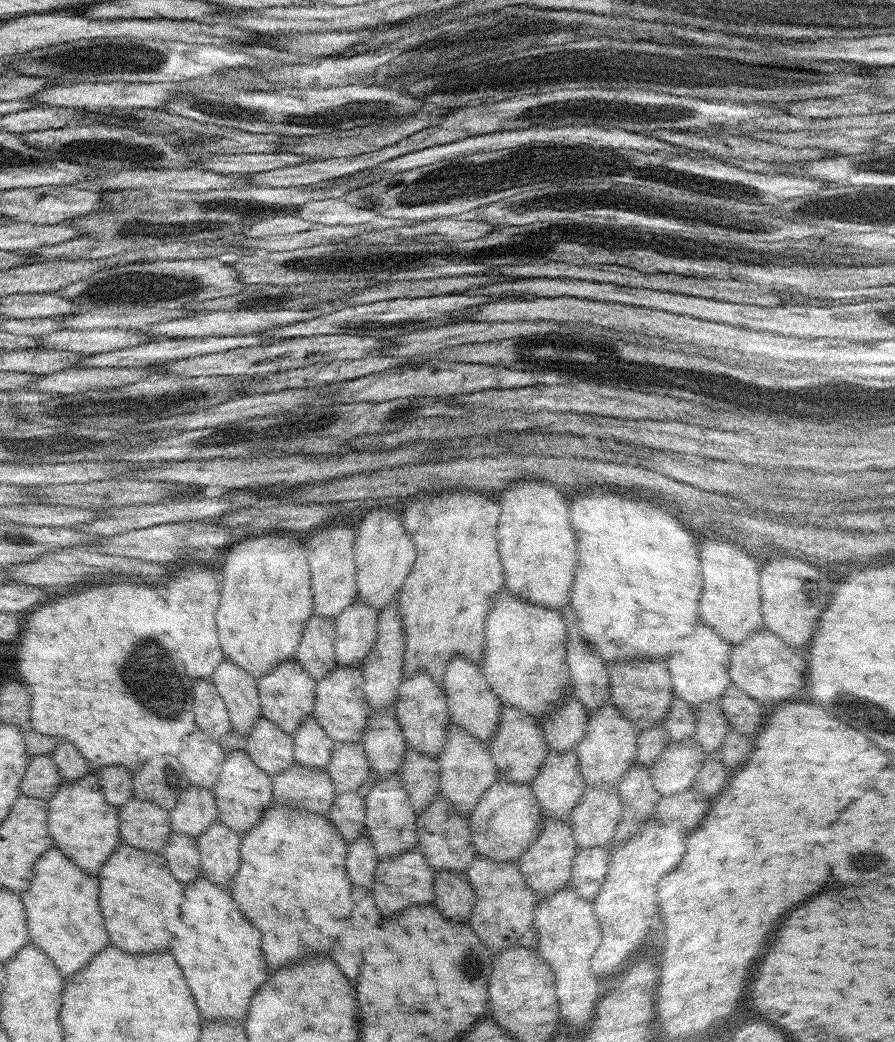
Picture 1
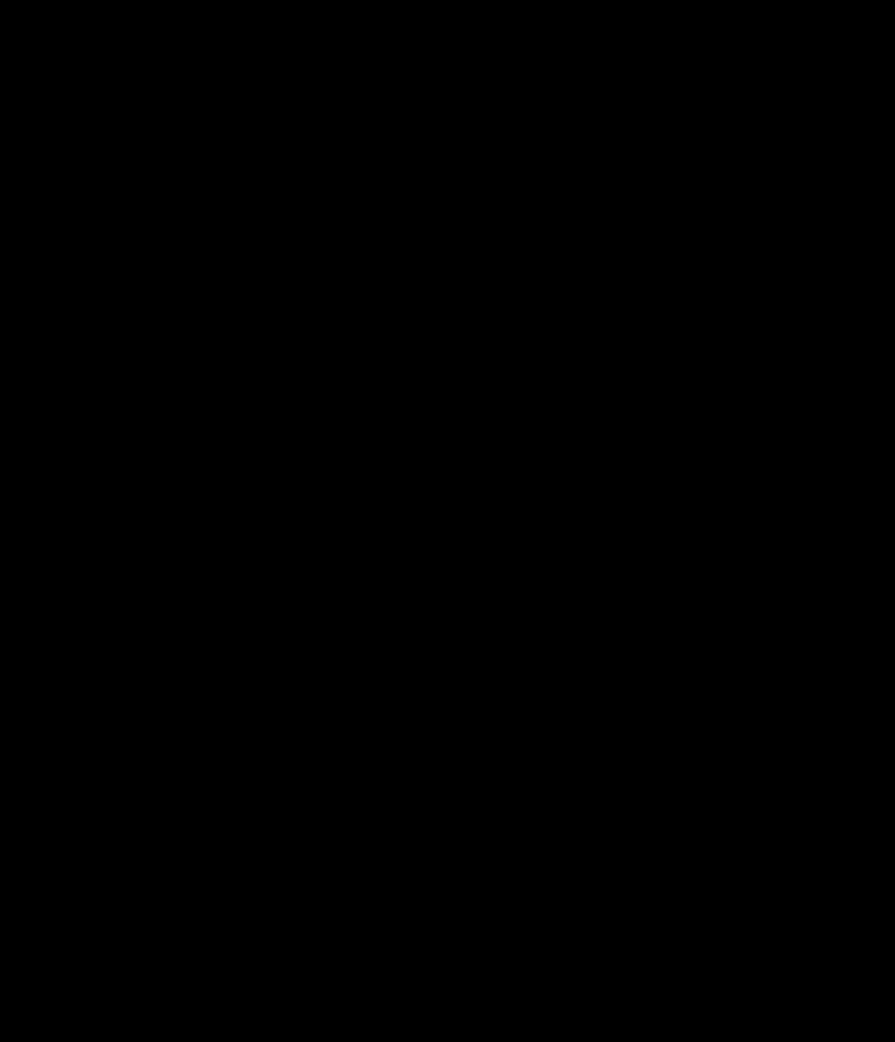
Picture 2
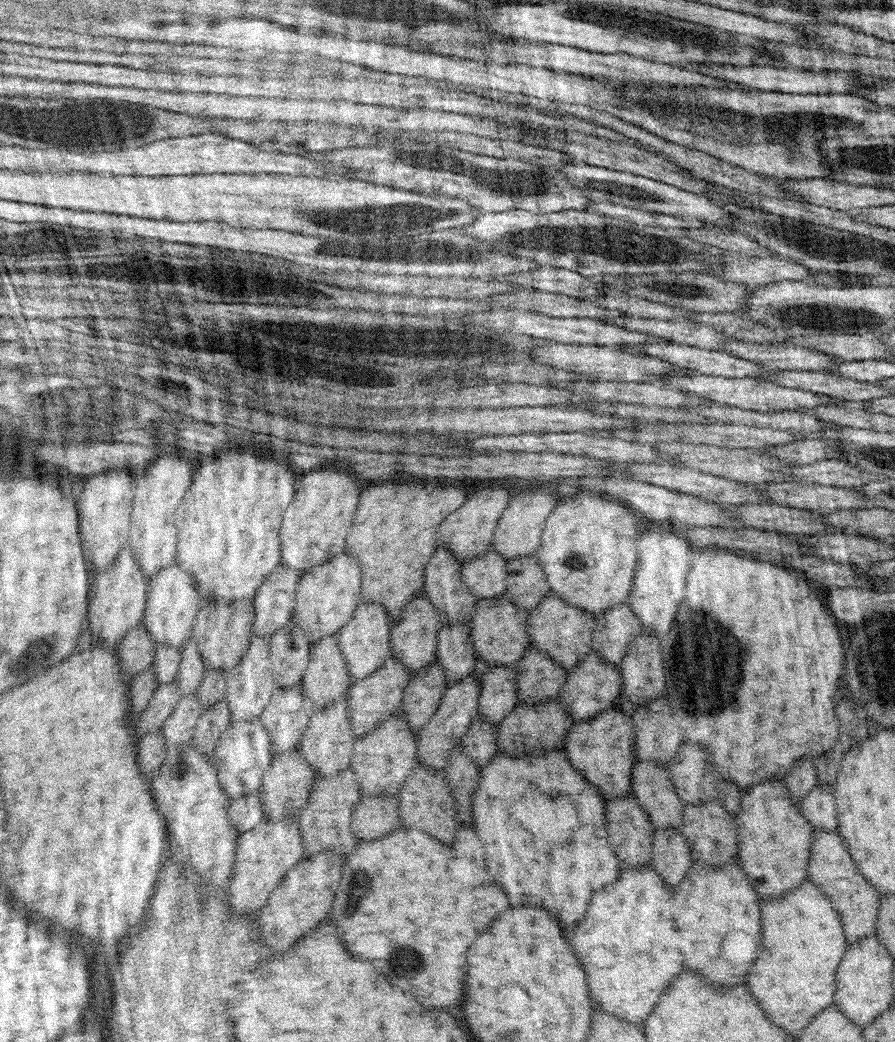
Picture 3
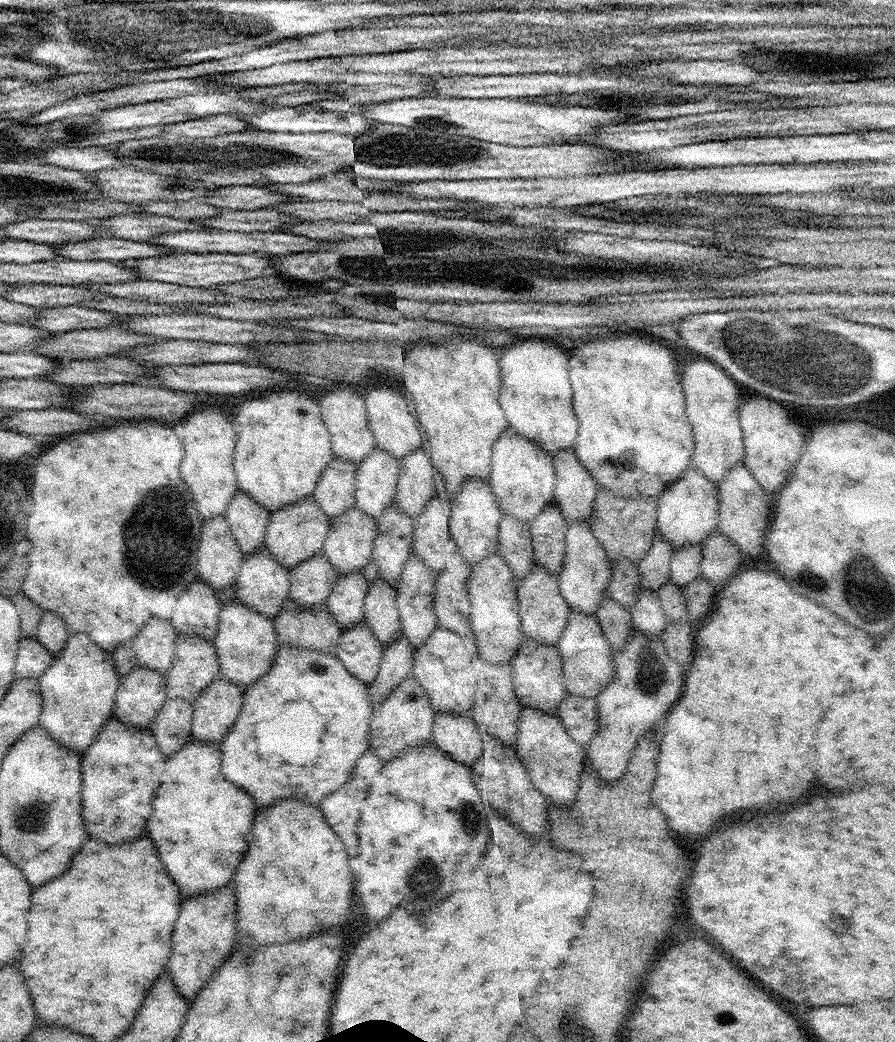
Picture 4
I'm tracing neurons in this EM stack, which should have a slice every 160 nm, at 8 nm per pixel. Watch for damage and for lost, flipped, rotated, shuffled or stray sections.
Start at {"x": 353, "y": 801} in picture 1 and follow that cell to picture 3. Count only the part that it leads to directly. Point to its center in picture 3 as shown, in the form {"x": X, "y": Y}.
{"x": 479, "y": 742}

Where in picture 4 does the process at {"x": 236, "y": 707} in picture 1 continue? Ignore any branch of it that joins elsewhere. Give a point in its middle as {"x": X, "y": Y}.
{"x": 250, "y": 522}

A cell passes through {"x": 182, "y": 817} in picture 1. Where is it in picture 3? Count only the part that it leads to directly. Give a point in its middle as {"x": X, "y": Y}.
{"x": 651, "y": 786}

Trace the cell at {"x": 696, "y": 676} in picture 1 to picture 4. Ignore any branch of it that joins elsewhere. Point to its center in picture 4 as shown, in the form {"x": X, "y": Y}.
{"x": 688, "y": 511}

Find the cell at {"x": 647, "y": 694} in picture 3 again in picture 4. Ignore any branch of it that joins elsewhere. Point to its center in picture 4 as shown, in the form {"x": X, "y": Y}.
{"x": 220, "y": 559}

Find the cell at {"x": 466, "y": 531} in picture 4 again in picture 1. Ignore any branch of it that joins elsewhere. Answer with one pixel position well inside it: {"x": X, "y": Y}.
{"x": 471, "y": 703}

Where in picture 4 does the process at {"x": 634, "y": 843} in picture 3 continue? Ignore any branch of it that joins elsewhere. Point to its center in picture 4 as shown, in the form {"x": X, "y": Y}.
{"x": 215, "y": 712}

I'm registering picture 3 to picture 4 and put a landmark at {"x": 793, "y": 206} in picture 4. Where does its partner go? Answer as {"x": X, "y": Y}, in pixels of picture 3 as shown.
{"x": 88, "y": 260}

